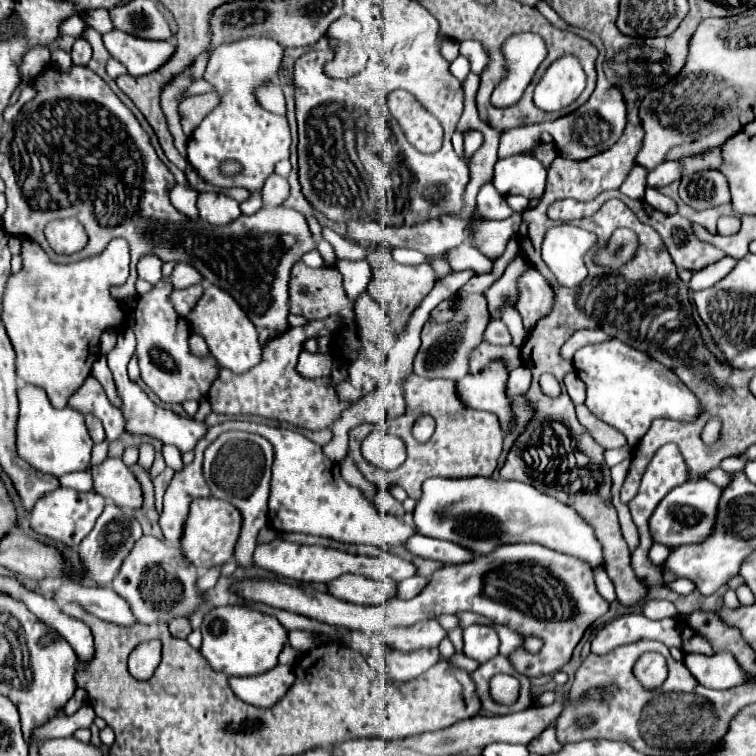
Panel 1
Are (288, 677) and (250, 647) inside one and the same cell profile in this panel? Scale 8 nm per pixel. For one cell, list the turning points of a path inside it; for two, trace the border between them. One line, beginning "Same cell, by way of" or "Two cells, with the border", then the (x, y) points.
Two cells, with the border (229, 677), (246, 677), (255, 676), (256, 674), (263, 674), (264, 672), (268, 672), (268, 670), (271, 670), (274, 666), (277, 666), (279, 663)

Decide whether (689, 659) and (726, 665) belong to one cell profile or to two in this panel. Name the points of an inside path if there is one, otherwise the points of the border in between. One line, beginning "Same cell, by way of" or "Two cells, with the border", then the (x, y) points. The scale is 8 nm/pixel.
Same cell, by way of (708, 661)

